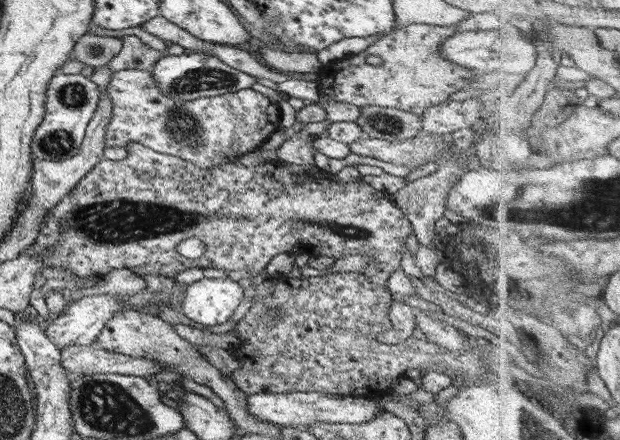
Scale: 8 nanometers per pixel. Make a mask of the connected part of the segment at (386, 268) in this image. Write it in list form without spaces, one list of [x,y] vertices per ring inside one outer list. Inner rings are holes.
[[[131,142],[125,146],[126,156],[121,160],[111,161],[102,158],[99,163],[89,170],[89,173],[77,183],[71,191],[69,191],[53,208],[50,208],[42,223],[40,224],[37,239],[23,250],[21,253],[28,255],[37,255],[42,258],[44,267],[53,268],[54,266],[65,266],[72,271],[77,277],[87,277],[89,275],[102,276],[113,269],[126,267],[127,271],[144,274],[158,274],[165,278],[173,278],[178,272],[187,271],[188,268],[222,268],[228,270],[247,270],[250,276],[264,274],[267,262],[279,253],[303,253],[311,254],[313,257],[326,256],[332,259],[343,258],[343,256],[353,256],[353,254],[361,254],[370,259],[368,265],[361,274],[376,285],[382,286],[389,294],[386,287],[387,278],[392,275],[394,269],[399,268],[399,260],[403,256],[401,252],[401,241],[407,239],[407,234],[411,232],[410,222],[407,217],[394,205],[389,196],[384,192],[373,189],[370,185],[365,185],[359,179],[353,182],[345,182],[342,184],[337,180],[332,180],[332,176],[328,176],[323,172],[317,171],[315,168],[303,168],[298,165],[289,165],[285,162],[270,162],[257,166],[249,166],[245,168],[238,163],[218,164],[218,168],[214,167],[210,170],[199,169],[192,163],[187,162],[179,157],[161,155],[154,152],[141,144]],[[298,172],[304,172],[304,177],[297,176]],[[188,238],[196,238],[205,245],[205,252],[196,260],[188,260],[177,253],[175,247],[183,240]]]

